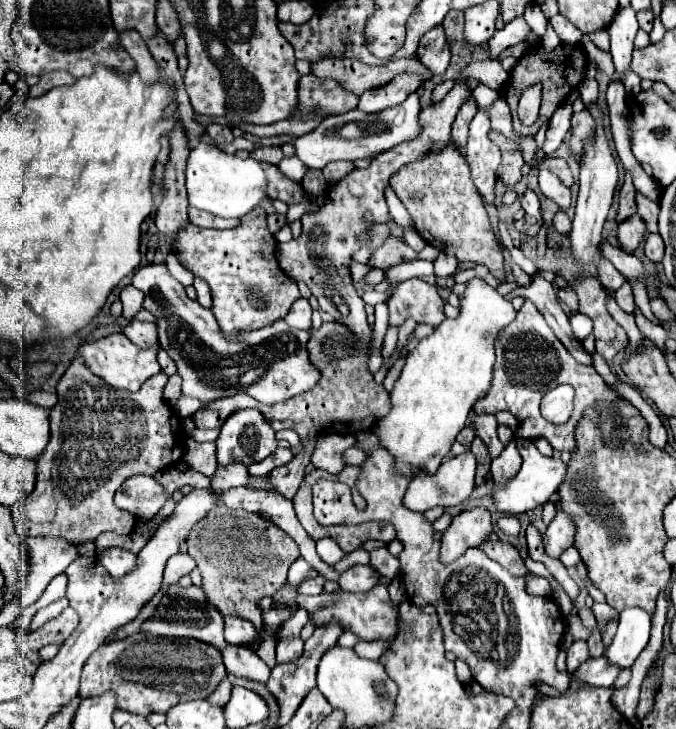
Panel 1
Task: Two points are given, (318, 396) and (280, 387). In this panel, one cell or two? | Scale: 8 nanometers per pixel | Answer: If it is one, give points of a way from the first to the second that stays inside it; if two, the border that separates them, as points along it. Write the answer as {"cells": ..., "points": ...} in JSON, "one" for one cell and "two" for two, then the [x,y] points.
{"cells":"two","points":[[203,406],[212,403],[214,400],[235,395],[248,395],[262,404],[274,405],[306,393],[321,378],[320,369],[315,365],[313,358]]}

